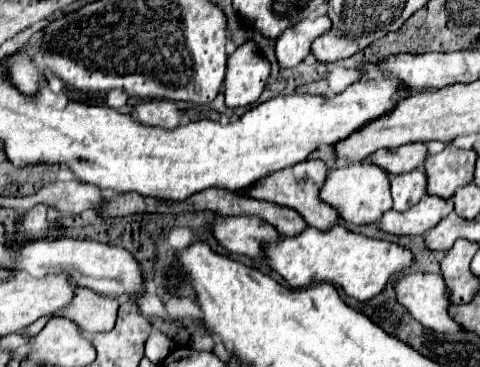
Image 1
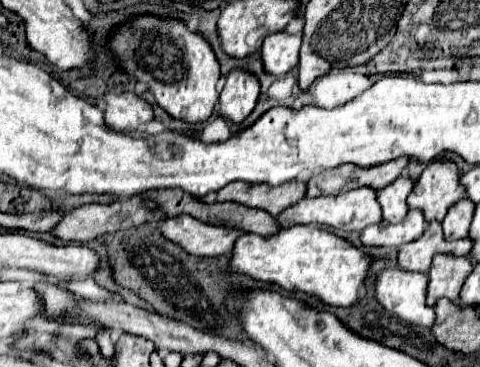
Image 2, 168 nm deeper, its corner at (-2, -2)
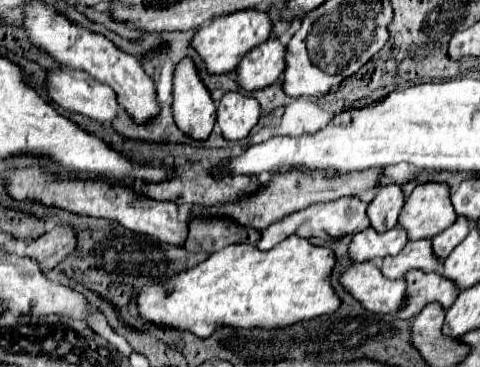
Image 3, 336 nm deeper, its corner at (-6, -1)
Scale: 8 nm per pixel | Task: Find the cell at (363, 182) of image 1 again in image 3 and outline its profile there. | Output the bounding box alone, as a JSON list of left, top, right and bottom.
[256,197,368,251]

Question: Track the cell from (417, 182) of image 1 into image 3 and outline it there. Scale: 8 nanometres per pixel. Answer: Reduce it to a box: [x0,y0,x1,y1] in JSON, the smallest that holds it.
[366,185,404,233]

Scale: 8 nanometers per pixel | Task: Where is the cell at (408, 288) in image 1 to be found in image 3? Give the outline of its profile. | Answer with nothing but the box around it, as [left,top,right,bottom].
[338,261,406,313]

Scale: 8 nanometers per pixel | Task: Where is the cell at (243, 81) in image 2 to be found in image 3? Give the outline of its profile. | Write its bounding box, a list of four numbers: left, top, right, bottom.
[218,93,260,141]

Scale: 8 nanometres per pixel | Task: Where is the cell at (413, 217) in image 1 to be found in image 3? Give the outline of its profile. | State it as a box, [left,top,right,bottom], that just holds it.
[348,227,406,263]

